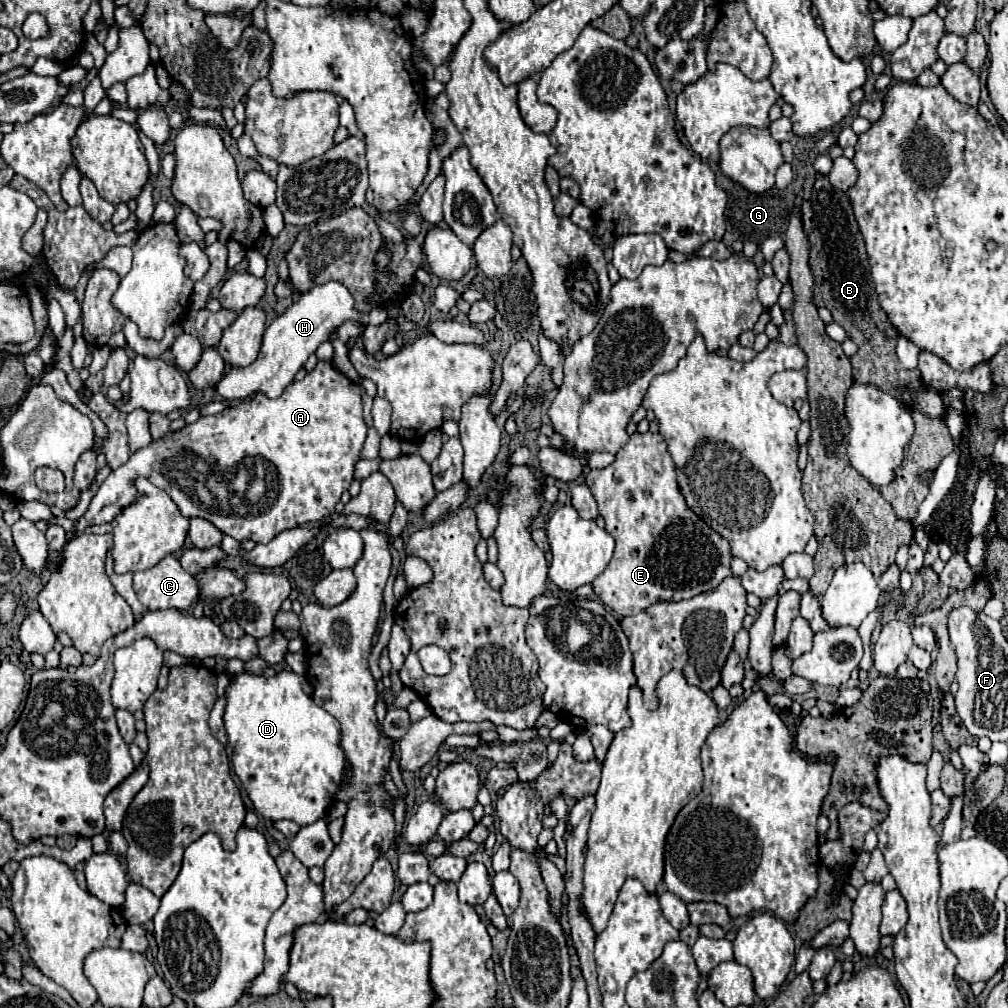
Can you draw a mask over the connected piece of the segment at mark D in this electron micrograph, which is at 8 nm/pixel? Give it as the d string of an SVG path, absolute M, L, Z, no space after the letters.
M248 672L230 678L226 690L228 704L224 712L224 726L228 742L232 746L232 766L240 778L254 810L266 820L292 820L300 826L314 824L326 818L328 810L336 802L338 786L346 770L346 756L340 744L340 724L324 708L320 708L310 696L302 692L302 676L294 672L278 672L272 678L252 676Z

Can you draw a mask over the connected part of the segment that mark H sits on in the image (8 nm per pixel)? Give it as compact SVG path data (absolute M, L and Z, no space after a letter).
M326 282L322 286L312 288L310 292L302 294L298 302L294 302L280 318L276 318L264 332L264 344L260 348L258 358L242 368L232 366L228 374L216 384L216 392L224 400L244 400L252 394L262 392L266 398L278 398L282 390L292 382L296 372L304 366L310 352L316 352L316 348L328 340L330 332L340 326L346 320L355 320L363 325L377 326L385 322L387 312L383 307L373 308L369 313L362 314L354 310L354 298L340 282Z

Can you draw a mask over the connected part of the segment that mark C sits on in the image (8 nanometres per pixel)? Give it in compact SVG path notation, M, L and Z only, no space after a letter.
M174 554L162 558L154 568L134 574L134 592L146 610L188 610L198 602L198 582L188 574Z

